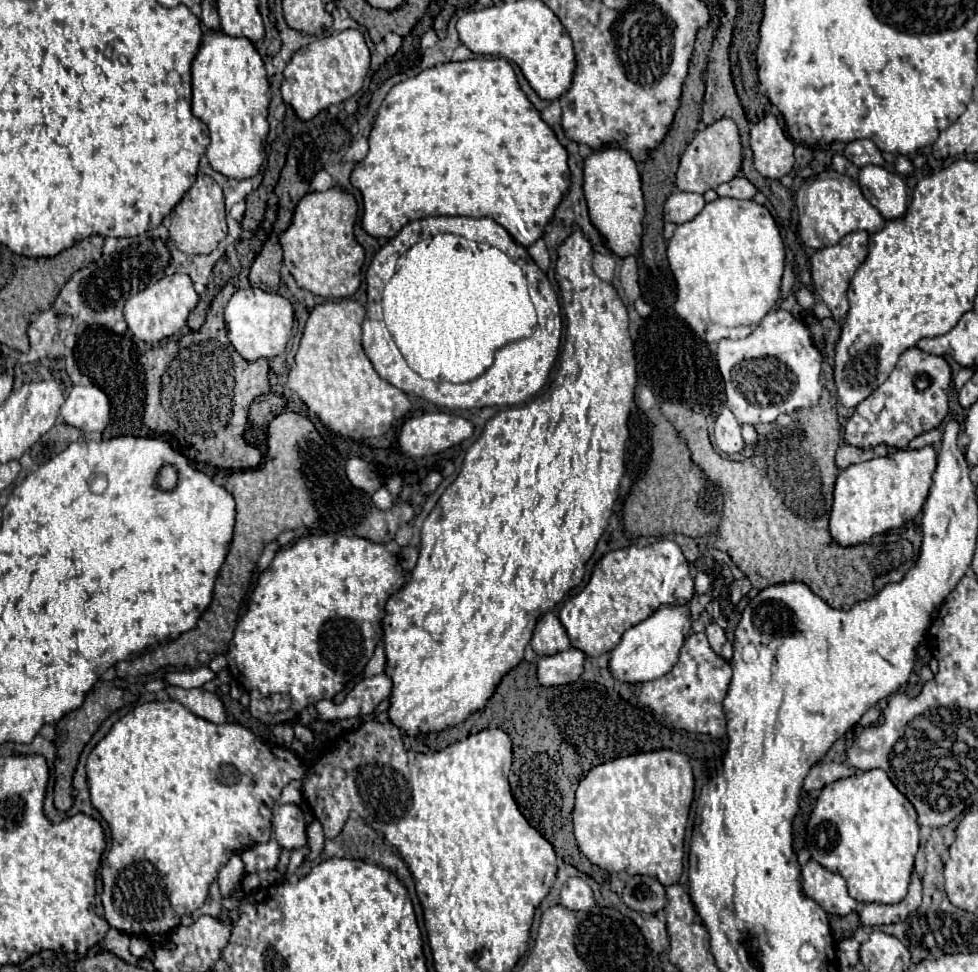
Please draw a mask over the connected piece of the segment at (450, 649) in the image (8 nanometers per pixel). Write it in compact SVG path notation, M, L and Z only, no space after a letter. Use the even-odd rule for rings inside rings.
M575 226L573 234L561 244L559 248L559 260L555 266L561 300L563 300L563 312L567 320L567 336L565 344L559 356L559 370L555 374L555 380L549 384L549 388L539 394L539 398L533 398L521 406L507 408L493 416L481 434L481 438L467 450L463 466L455 482L443 492L431 514L425 518L421 526L421 550L417 566L411 570L409 582L395 592L387 604L385 604L385 618L383 618L383 648L385 648L385 674L391 678L393 688L389 696L389 720L403 730L409 738L415 738L423 732L441 732L447 726L455 726L459 722L465 722L473 712L483 710L487 700L493 696L499 680L515 668L523 660L523 650L529 644L533 636L533 628L541 616L545 616L549 610L553 610L563 596L581 584L585 562L591 558L597 540L601 538L603 530L609 524L613 502L619 496L619 482L623 478L623 460L625 460L625 444L629 438L627 430L627 418L633 404L633 388L637 382L635 372L635 354L633 344L627 332L629 318L627 310L617 296L615 288L609 282L603 282L595 276L593 268L593 250L589 240L583 236L583 232Z

